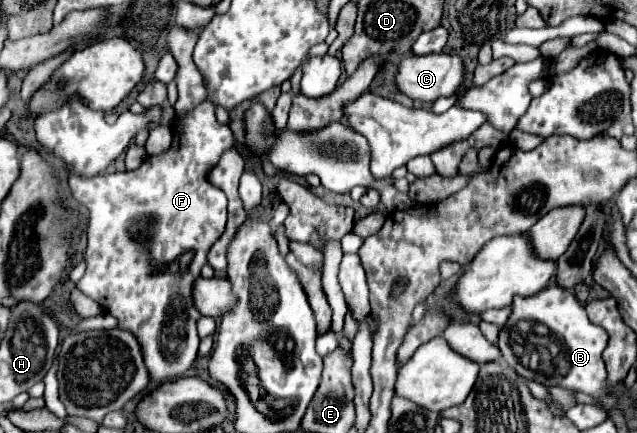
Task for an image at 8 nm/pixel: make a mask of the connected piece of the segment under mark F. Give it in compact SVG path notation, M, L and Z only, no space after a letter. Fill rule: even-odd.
M202 102L186 112L182 118L172 122L170 148L158 156L148 156L140 164L140 168L116 174L100 174L94 178L70 176L68 180L72 196L90 212L86 230L88 248L84 252L86 272L76 288L92 300L100 302L112 316L116 316L118 328L130 330L138 336L148 372L154 380L158 380L158 384L186 372L198 352L200 338L196 332L196 320L200 318L200 314L190 300L190 288L192 282L198 278L200 268L206 264L208 250L222 236L226 224L226 196L220 188L208 182L208 172L218 164L222 152L232 146L232 130L216 120L214 106L210 102ZM134 224L154 224L154 240L150 240L150 244L144 244L148 242L148 230L144 232L146 236L142 240L142 228L130 232ZM186 252L192 254L192 260L184 272L178 272L176 262Z

